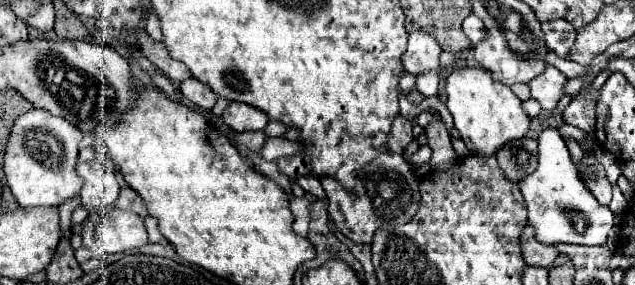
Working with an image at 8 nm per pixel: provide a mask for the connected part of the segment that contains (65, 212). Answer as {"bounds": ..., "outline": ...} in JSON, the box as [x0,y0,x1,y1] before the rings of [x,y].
{"bounds":[59,197,81,237],"outline":[[[75,197],[75,199],[70,199],[62,205],[59,206],[59,216],[60,216],[60,230],[63,235],[70,237],[72,235],[72,227],[70,226],[70,219],[73,211],[81,205],[80,197]]]}

